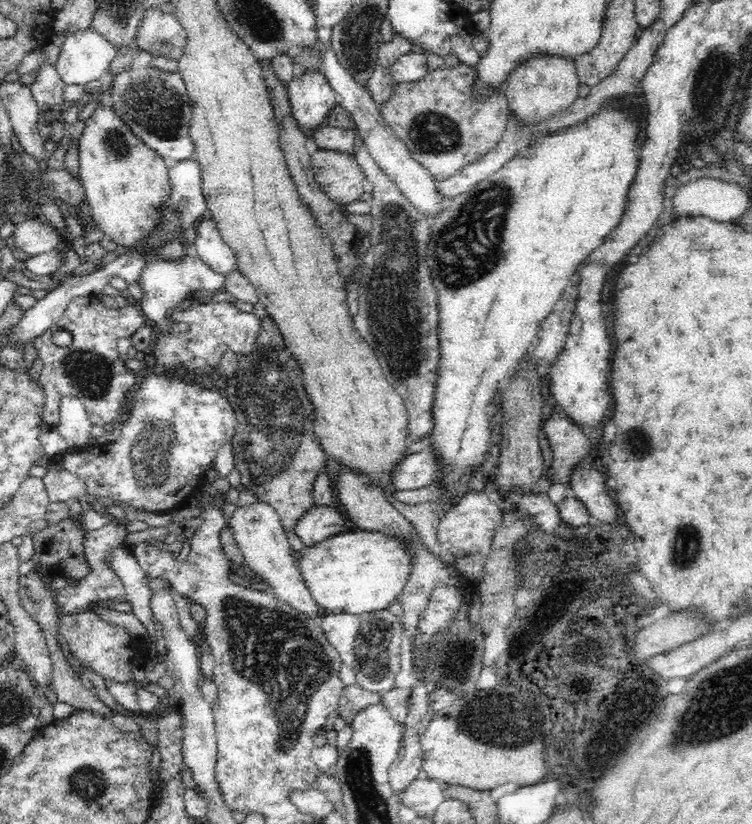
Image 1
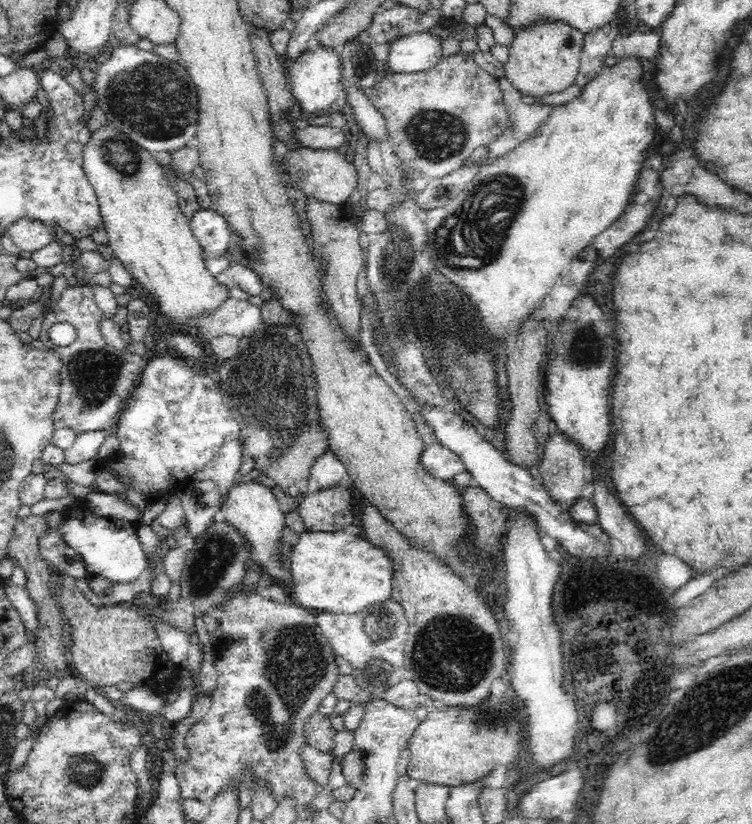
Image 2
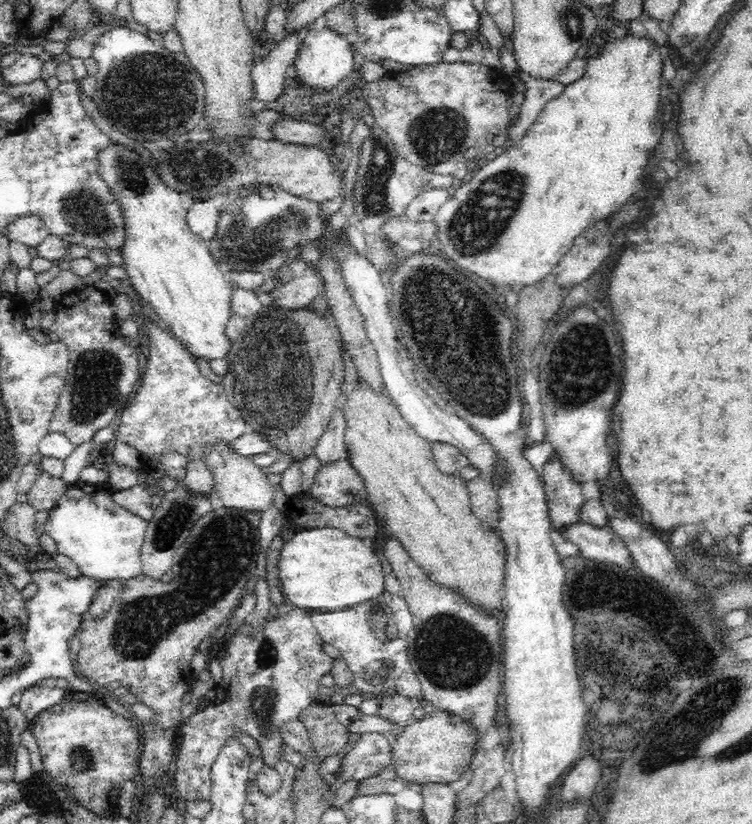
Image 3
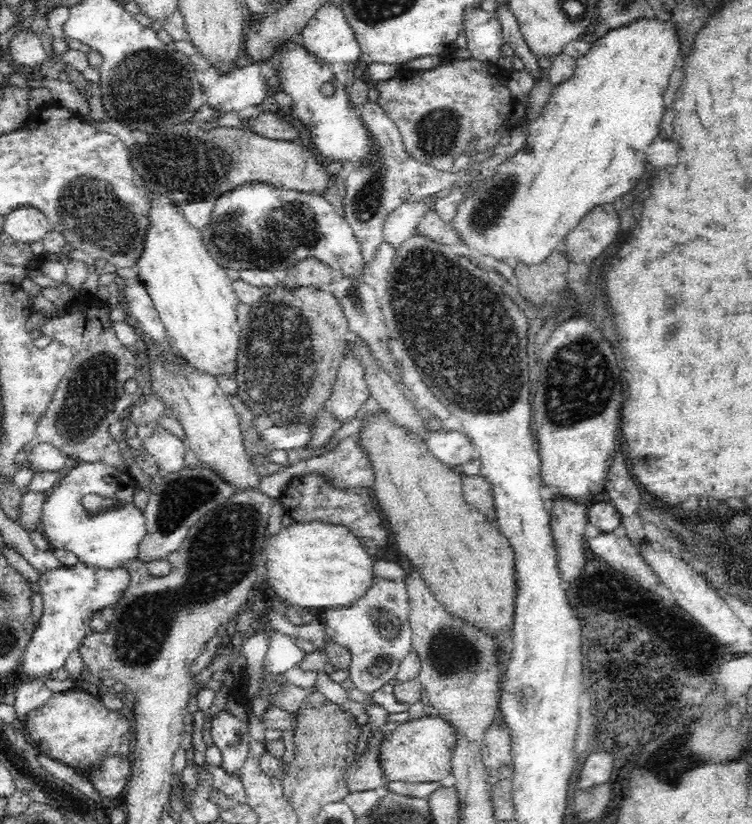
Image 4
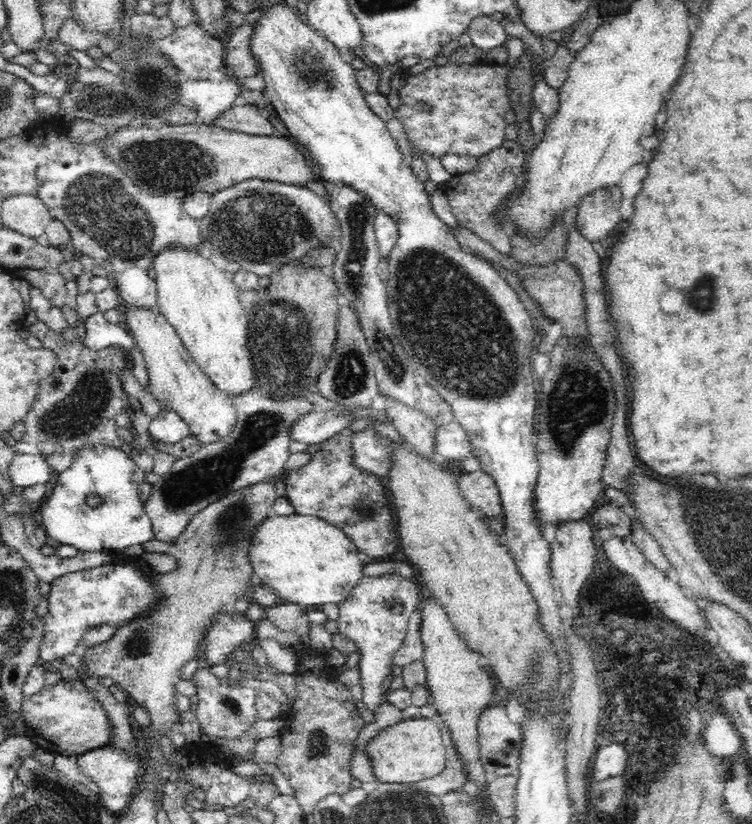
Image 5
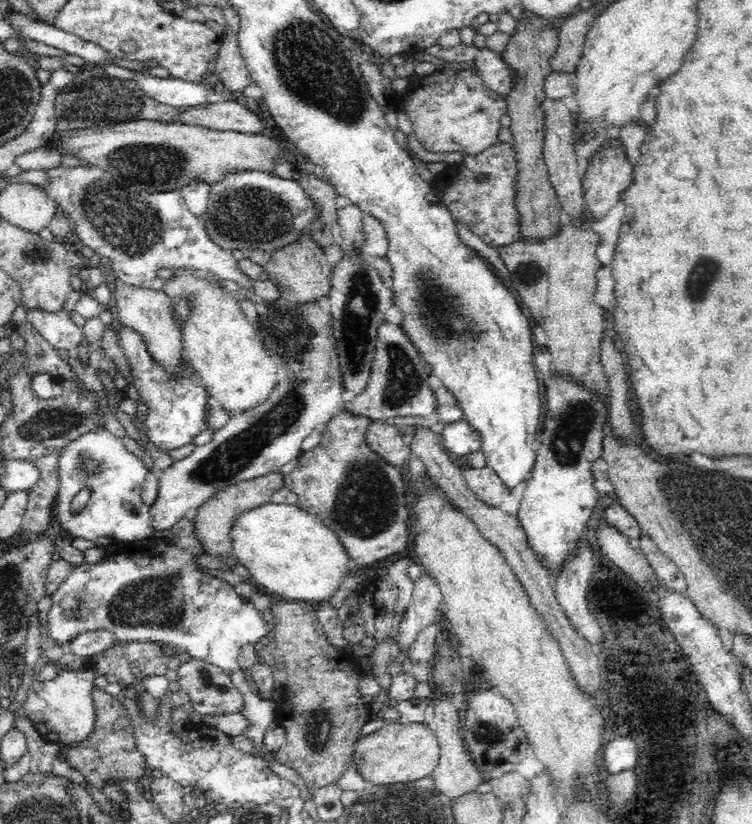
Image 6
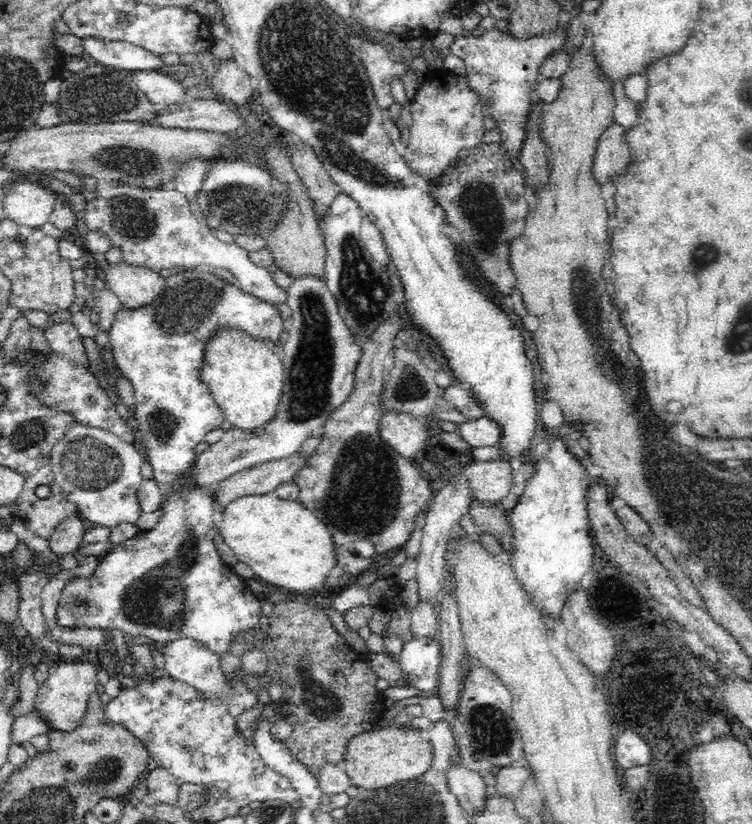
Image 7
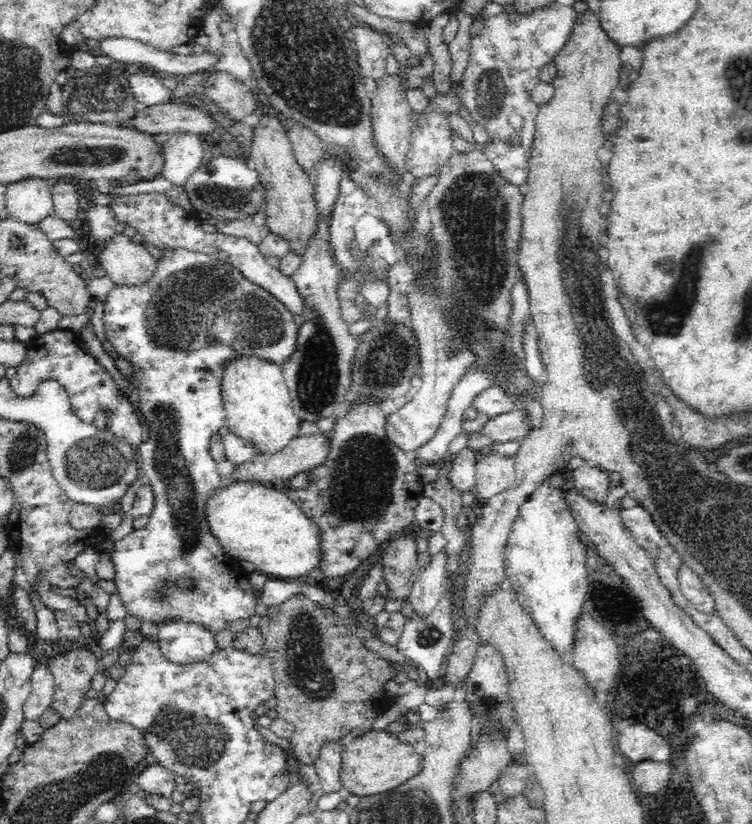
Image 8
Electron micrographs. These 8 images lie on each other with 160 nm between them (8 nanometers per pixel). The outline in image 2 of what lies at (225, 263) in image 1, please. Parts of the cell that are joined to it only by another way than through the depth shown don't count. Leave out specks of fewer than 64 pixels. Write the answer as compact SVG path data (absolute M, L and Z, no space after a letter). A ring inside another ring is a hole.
M212 206L202 209L193 208L193 213L189 217L193 235L202 245L204 252L224 256L231 235L226 217Z

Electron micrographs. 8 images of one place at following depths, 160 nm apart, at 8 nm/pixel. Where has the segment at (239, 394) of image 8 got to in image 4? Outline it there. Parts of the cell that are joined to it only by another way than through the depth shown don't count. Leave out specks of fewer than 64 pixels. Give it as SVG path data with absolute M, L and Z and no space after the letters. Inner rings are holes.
M154 196L152 210L148 211L152 226L146 234L144 252L138 260L138 276L154 301L170 345L198 370L217 378L234 378L238 370L236 356L242 335L237 311L240 299L234 291L232 280L226 275L227 268L221 267L211 257L202 242L200 231L186 222L178 204L163 196Z

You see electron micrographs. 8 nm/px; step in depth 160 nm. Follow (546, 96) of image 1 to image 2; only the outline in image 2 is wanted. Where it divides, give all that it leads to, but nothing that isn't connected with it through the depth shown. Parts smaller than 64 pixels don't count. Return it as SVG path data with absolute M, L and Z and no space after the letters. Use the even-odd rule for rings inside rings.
M534 20L532 24L526 24L514 32L514 40L509 46L509 57L504 66L505 77L521 94L534 98L562 90L574 84L585 38L585 32L565 20Z

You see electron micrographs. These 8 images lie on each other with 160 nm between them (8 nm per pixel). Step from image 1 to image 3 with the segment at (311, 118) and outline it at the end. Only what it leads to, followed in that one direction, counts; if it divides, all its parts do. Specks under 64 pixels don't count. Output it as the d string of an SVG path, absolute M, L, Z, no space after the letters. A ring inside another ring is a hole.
M322 24L308 28L302 46L296 55L294 66L298 71L298 78L306 86L324 87L331 90L356 69L355 49L349 38L329 24Z

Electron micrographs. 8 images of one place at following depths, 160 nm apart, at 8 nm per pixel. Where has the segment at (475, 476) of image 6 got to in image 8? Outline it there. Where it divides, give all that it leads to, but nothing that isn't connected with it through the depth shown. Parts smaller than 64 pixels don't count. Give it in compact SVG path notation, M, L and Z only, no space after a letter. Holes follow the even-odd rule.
M498 452L481 455L477 464L474 495L484 502L515 484L515 457Z

